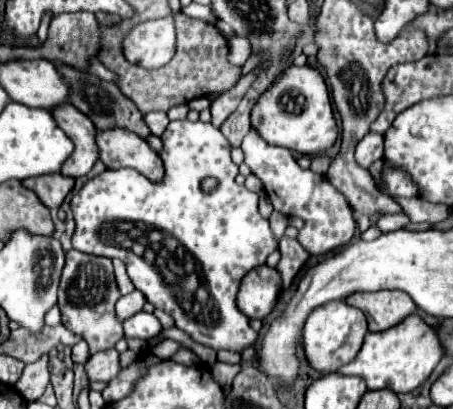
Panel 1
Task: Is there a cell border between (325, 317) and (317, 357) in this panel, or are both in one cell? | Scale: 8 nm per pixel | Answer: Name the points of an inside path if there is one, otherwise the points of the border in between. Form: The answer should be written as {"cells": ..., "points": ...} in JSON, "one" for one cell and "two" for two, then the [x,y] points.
{"cells":"one","points":[[318,356]]}

